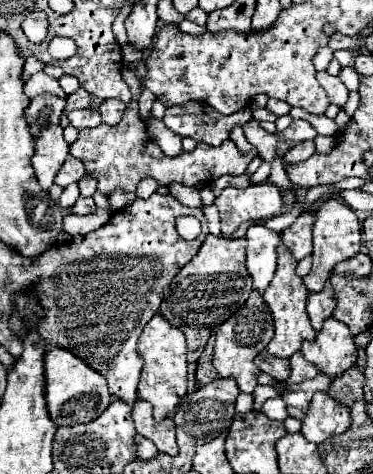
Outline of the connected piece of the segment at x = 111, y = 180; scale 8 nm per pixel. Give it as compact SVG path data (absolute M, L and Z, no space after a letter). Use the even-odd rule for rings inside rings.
M126 69L122 77L132 91L132 103L124 111L122 121L116 127L98 125L94 129L80 131L78 139L70 145L70 155L80 159L86 167L86 173L98 181L98 193L110 195L118 189L134 191L138 181L142 181L144 177L150 177L164 187L170 187L172 183L198 187L200 183L202 185L212 183L222 175L242 175L246 171L248 163L252 161L252 155L256 155L256 149L252 149L252 153L248 155L242 155L232 139L226 139L218 147L210 147L208 143L198 143L194 151L182 151L176 157L164 155L164 151L158 145L154 145L154 141L148 139L144 121L138 113L138 97L142 91L142 81L136 77L132 69Z

